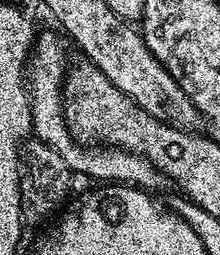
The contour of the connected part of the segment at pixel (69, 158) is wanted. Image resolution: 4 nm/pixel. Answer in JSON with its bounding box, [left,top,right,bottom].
[26,30,165,192]

